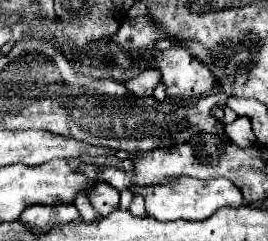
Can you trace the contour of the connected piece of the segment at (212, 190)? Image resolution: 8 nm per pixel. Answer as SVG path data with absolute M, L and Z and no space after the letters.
M176 178L168 180L166 184L152 184L152 186L130 186L136 196L146 200L146 212L162 222L168 220L206 220L220 208L240 208L244 198L236 186L232 186L226 178L216 178L212 182L200 182L196 178Z

